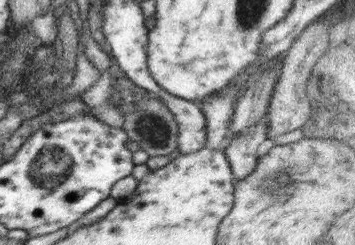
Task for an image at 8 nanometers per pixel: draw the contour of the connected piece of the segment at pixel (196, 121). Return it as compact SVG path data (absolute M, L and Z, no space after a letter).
M166 98L167 108L173 113L173 119L179 126L177 137L177 151L175 156L195 153L206 148L206 125L205 115L197 105L185 99L172 101Z

